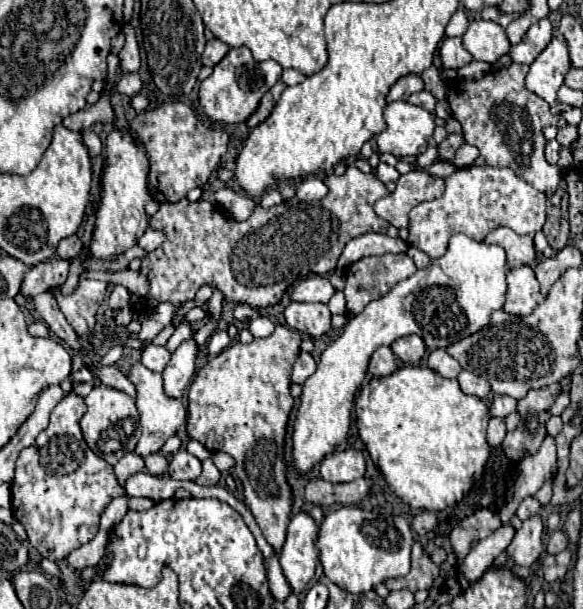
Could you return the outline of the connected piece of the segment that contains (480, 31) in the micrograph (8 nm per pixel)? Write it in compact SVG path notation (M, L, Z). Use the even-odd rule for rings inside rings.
M471 20L463 36L463 46L475 60L495 64L503 54L509 52L509 40L505 28L487 20Z

